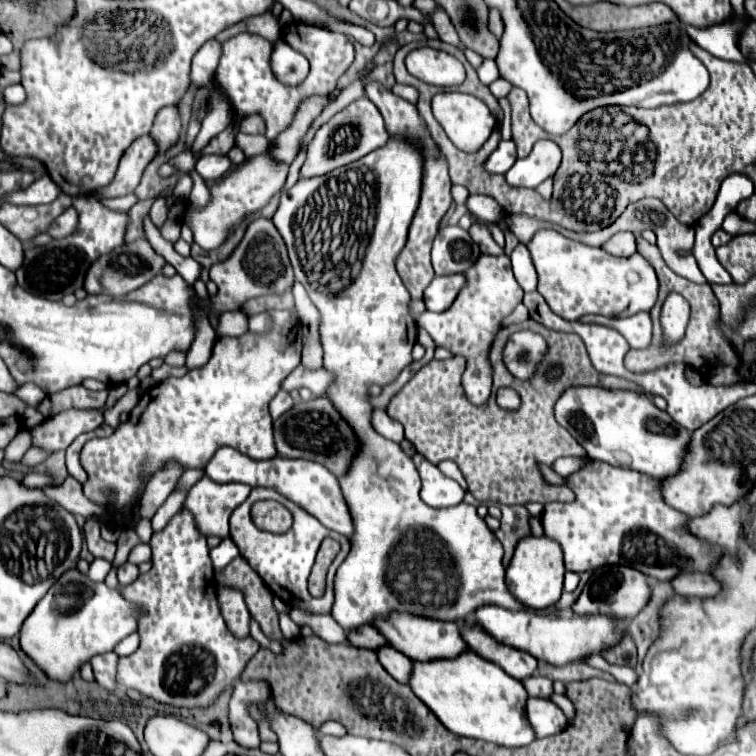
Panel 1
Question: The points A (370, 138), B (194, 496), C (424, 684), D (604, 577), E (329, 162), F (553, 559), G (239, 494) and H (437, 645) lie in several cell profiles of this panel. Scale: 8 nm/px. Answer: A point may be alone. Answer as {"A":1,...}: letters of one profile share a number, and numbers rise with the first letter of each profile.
{"A":1,"B":2,"C":3,"D":4,"E":1,"F":5,"G":2,"H":6}

